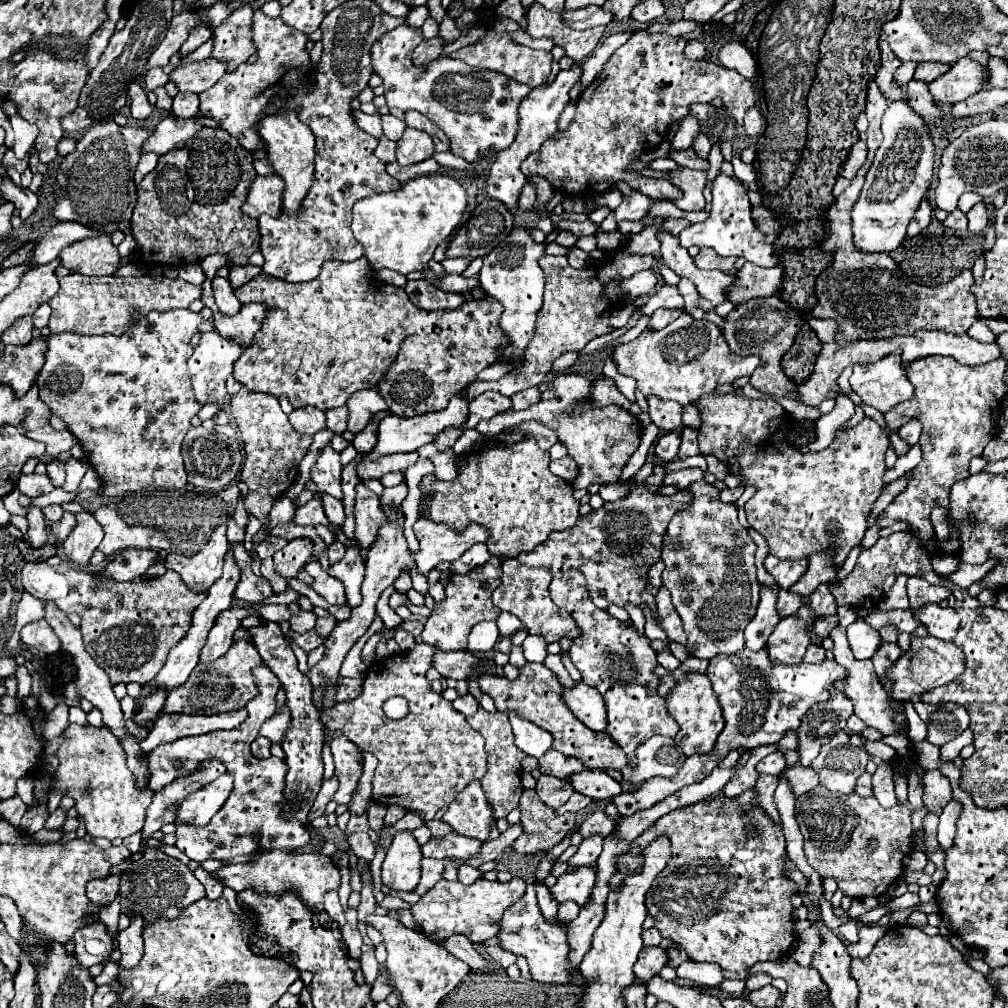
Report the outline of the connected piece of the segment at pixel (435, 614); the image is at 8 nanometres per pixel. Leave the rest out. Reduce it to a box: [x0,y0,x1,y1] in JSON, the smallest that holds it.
[422,558,502,652]

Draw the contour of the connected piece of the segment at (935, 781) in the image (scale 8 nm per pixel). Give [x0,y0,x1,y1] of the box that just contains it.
[922,770,952,816]

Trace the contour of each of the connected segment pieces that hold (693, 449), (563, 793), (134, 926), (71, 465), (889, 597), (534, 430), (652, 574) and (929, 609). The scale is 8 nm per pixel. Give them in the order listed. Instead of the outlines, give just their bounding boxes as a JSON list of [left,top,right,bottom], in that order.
[[678,428,700,458],[536,776,574,808],[116,910,144,968],[64,458,88,492],[878,575,910,610],[516,422,556,450],[648,560,665,588],[914,604,958,640]]

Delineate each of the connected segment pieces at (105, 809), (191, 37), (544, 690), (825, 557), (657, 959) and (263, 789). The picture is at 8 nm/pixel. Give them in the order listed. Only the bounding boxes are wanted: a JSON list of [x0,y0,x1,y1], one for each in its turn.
[[54,724,154,838],[180,24,212,56],[476,663,626,770],[790,552,838,596],[634,946,668,982],[148,666,310,862]]

